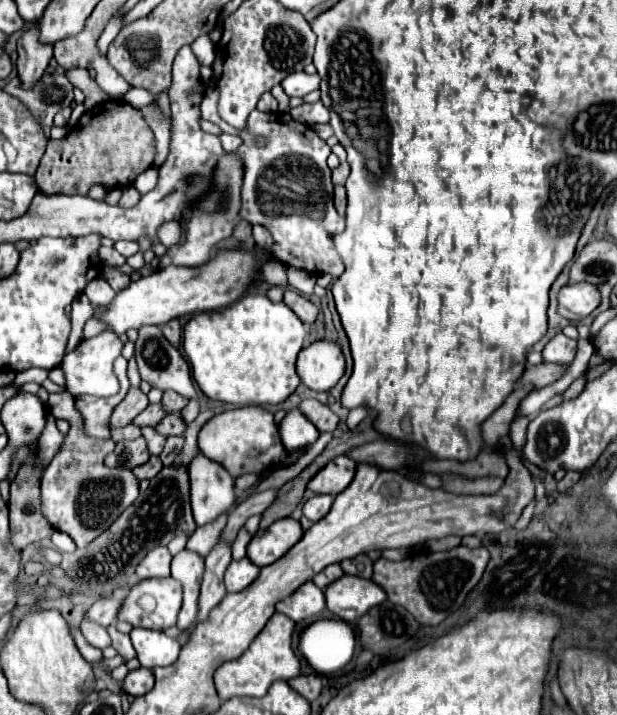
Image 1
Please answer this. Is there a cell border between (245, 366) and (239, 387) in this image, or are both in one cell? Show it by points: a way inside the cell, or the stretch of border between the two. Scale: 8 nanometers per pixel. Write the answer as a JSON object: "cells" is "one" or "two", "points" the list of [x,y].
{"cells":"one","points":[[233,380]]}

